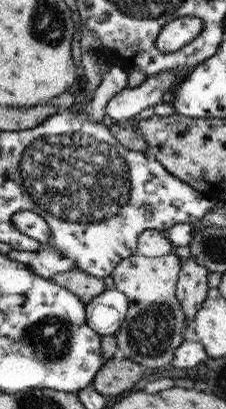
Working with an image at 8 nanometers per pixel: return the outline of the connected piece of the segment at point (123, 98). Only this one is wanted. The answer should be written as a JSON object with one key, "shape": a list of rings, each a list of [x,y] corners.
{"shape":[[[181,70],[148,78],[135,88],[125,87],[108,101],[105,115],[127,124],[135,122],[142,110],[154,108],[161,103],[165,91],[170,86],[174,86],[174,80],[179,77],[179,71]]]}

